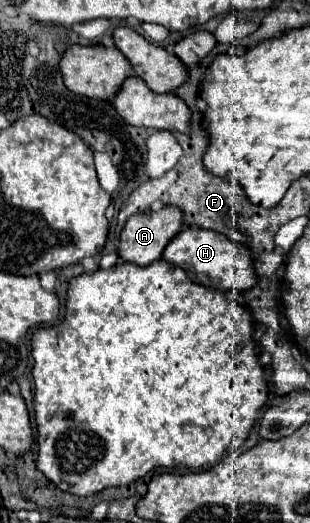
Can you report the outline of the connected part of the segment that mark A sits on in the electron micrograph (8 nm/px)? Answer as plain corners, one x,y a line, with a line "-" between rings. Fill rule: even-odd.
164,206
158,212
142,212
142,214
130,216
120,234
120,246
118,246
120,260
132,262
138,266
152,264
154,260
158,260
162,256
162,250
166,248
166,244
180,232
182,226
184,226
182,212
178,212
178,208
170,208
170,206

